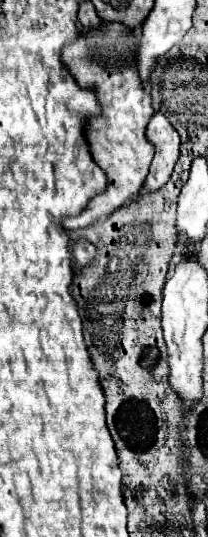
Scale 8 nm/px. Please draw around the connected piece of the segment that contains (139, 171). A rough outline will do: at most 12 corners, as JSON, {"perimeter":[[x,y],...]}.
{"perimeter":[[85,36],[63,48],[101,114],[85,122],[107,192],[67,232],[111,216],[141,190],[155,152],[155,114],[133,66],[105,70]]}

